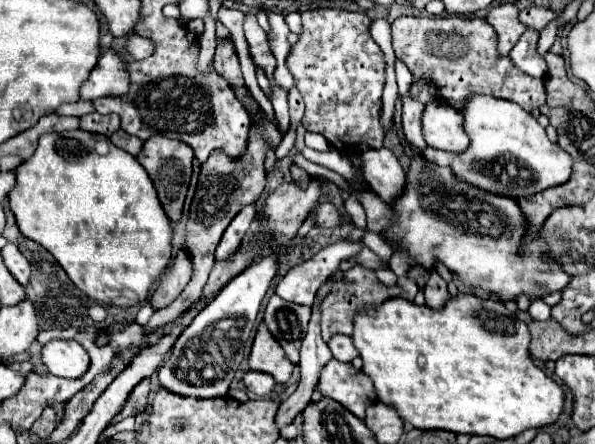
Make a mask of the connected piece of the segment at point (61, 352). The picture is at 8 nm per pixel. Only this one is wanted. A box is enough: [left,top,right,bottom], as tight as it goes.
[41,340,91,380]

